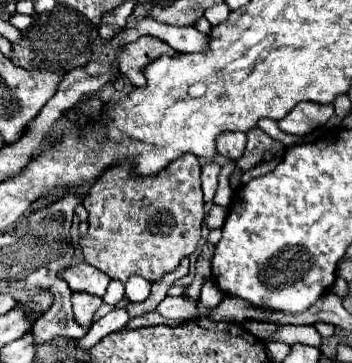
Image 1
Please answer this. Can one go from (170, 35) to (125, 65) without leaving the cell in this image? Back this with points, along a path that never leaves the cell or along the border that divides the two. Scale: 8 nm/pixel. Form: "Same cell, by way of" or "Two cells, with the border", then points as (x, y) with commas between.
Two cells, with the border (122, 46), (136, 41), (139, 37), (150, 35), (165, 41), (172, 49), (180, 53)

